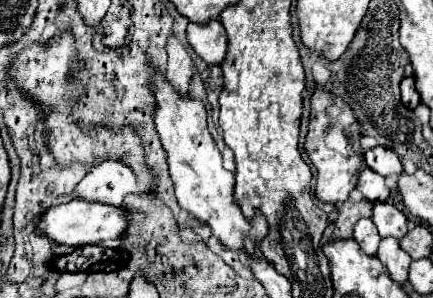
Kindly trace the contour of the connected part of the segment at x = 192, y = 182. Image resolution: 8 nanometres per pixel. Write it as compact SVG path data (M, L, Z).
M154 72L152 76L152 94L156 98L154 124L166 152L178 204L208 224L214 236L218 236L220 242L230 250L242 254L248 244L252 244L256 250L256 244L266 236L266 220L260 212L256 212L252 224L248 224L238 204L234 204L234 174L222 166L222 154L206 128L204 104L190 96L182 96L162 72Z

